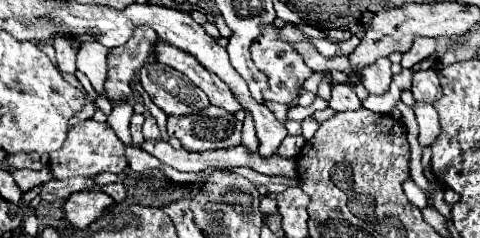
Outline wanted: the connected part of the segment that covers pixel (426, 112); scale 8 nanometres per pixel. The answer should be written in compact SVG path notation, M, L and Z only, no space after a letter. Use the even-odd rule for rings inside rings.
M416 101L416 105L412 109L414 109L414 115L416 115L418 127L420 127L420 137L418 137L420 145L430 147L434 143L434 139L438 137L438 133L440 133L438 113L432 105L422 103L422 101Z

